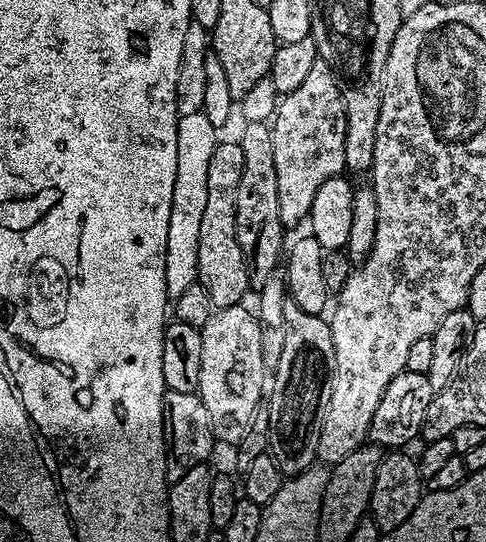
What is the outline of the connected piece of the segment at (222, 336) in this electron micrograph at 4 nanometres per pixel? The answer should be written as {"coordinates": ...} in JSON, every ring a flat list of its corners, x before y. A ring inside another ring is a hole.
{"coordinates":[[246,305,215,310,200,328,200,381,197,395,208,409,215,440,238,444,251,427,254,413,264,399,262,378,268,370,261,360,258,316]]}

